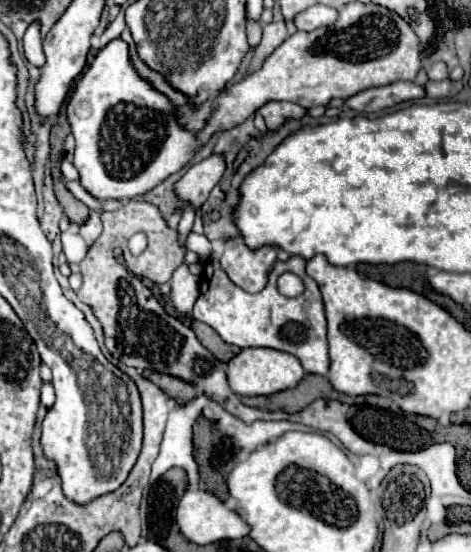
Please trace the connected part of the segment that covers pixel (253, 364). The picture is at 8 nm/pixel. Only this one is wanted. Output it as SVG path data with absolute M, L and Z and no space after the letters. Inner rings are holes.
M243 349L239 355L235 355L227 363L225 373L227 373L231 389L241 397L271 395L271 393L277 393L283 389L291 389L305 375L297 357L283 353L283 351L277 351L277 349Z

